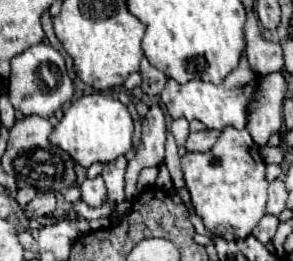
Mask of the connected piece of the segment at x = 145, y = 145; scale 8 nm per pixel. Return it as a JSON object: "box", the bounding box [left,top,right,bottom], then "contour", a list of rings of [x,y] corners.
{"box":[125,105,165,202],"contour":[[[159,105],[151,107],[145,123],[141,145],[135,151],[135,157],[129,161],[125,175],[125,200],[133,202],[137,198],[137,177],[145,167],[159,167],[165,161],[165,115]]]}

